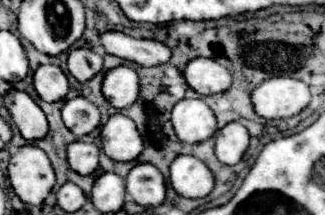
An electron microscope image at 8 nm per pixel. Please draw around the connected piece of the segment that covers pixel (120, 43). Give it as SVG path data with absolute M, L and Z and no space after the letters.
M107 31L101 35L101 43L107 53L117 55L121 59L135 61L143 67L153 67L167 63L171 51L167 45L153 39L135 39L121 31Z

